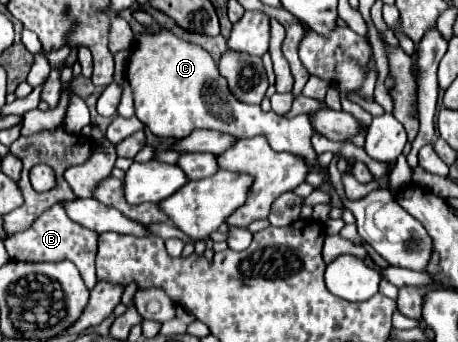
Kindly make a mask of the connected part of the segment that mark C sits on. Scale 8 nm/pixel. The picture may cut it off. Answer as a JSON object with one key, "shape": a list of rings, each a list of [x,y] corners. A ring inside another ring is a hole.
{"shape":[[[166,28],[154,34],[136,34],[126,66],[126,80],[134,94],[136,116],[158,138],[182,140],[194,130],[218,130],[234,134],[236,138],[262,134],[276,152],[292,152],[302,154],[302,158],[318,160],[310,144],[314,128],[310,126],[308,114],[288,120],[272,110],[264,112],[258,104],[240,102],[230,92],[226,78],[220,76],[218,64],[210,54]]]}

